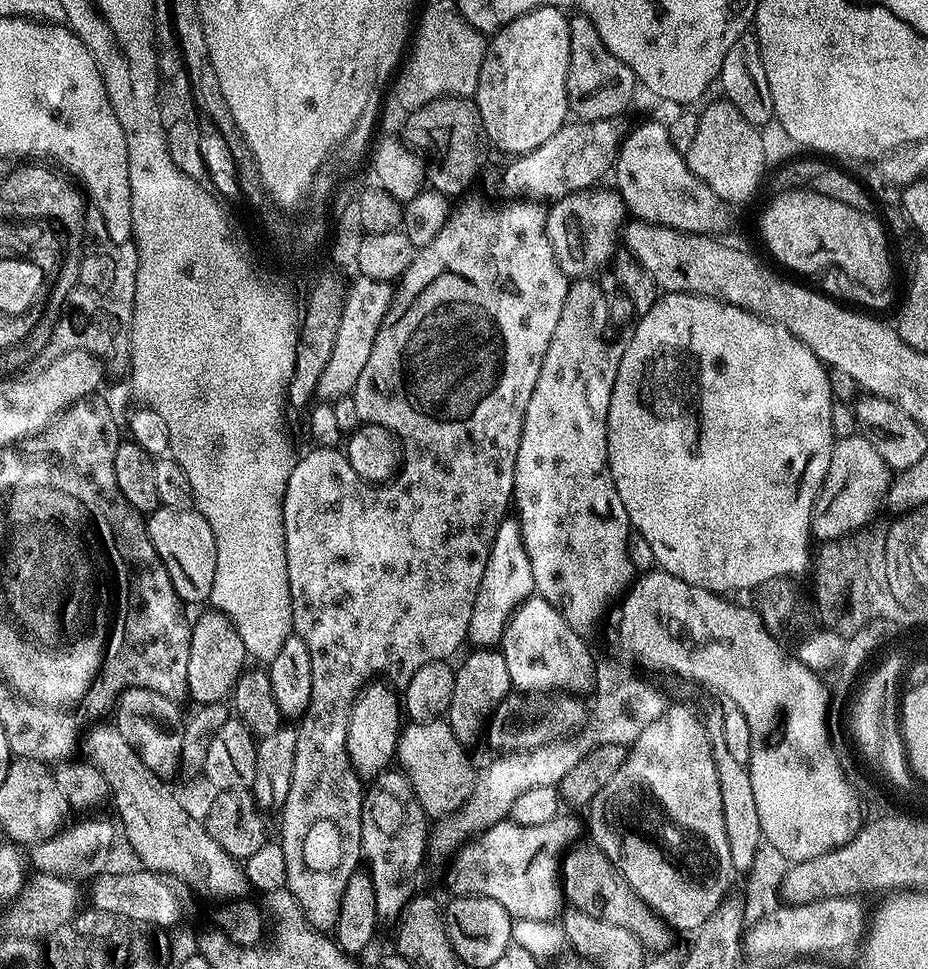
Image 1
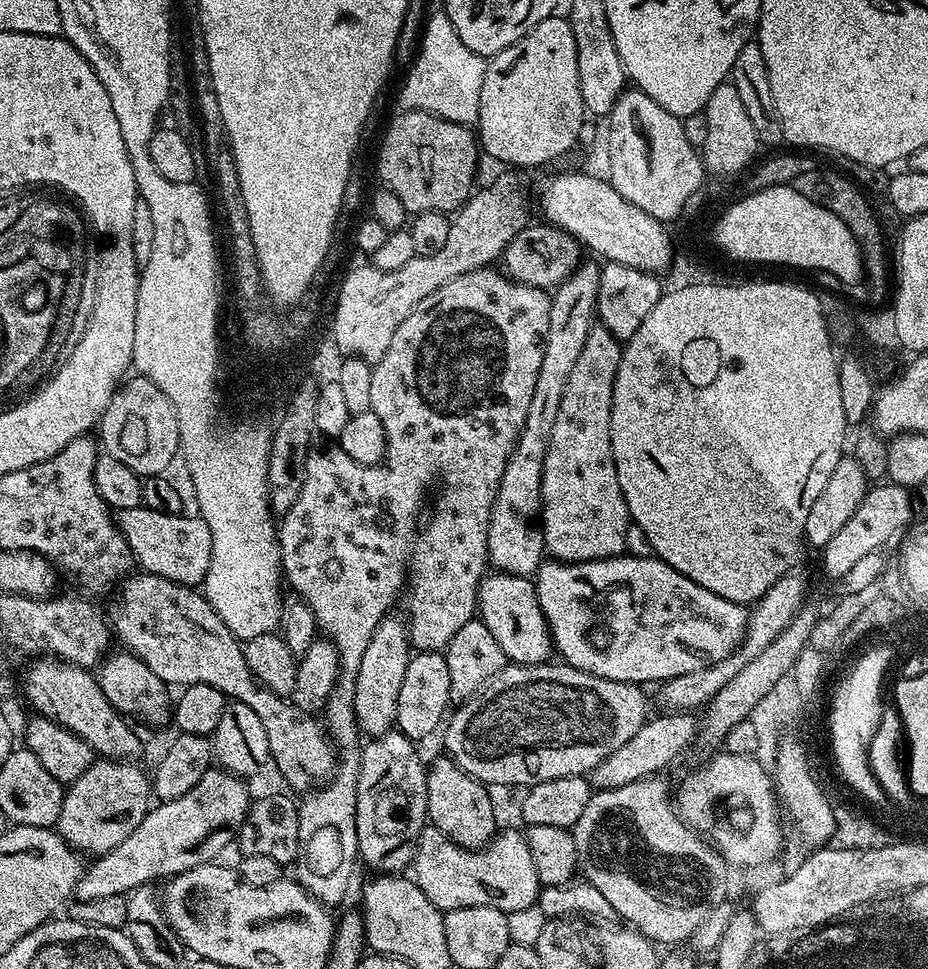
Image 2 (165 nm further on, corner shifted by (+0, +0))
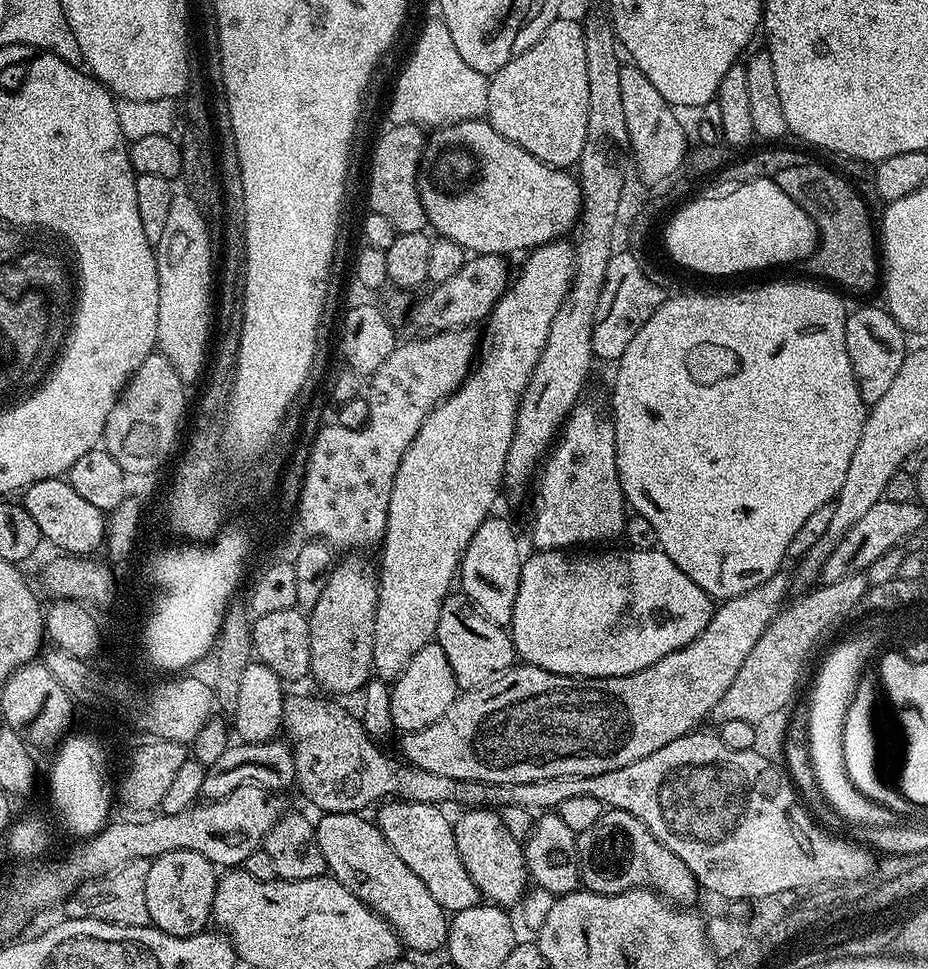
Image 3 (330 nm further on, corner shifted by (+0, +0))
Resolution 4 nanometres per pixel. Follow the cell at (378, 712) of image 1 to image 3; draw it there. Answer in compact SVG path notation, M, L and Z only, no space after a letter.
M561 238L553 240L550 244L542 244L538 248L531 249L523 257L525 260L524 265L520 268L520 273L517 276L515 273L511 277L508 289L502 293L500 301L493 306L492 311L486 317L486 323L483 325L483 328L485 327L484 336L482 332L482 339L478 344L478 359L475 361L472 371L468 373L464 383L451 396L441 400L436 405L436 409L425 418L414 442L410 442L410 446L398 466L398 474L394 478L394 486L390 490L388 525L382 541L384 553L380 556L380 564L378 563L378 602L374 622L374 662L372 667L379 679L387 682L396 681L402 674L402 670L406 670L406 666L410 666L410 658L414 658L414 654L418 654L418 650L422 650L422 646L433 643L438 626L438 614L442 610L442 602L453 591L460 560L464 557L464 548L470 546L470 538L474 534L474 530L478 530L478 526L482 526L482 522L488 519L493 511L492 503L495 502L496 495L502 492L506 454L510 450L510 442L514 438L514 426L516 425L516 415L520 409L520 399L524 396L526 386L534 374L534 366L546 346L546 338L550 334L550 322L554 322L554 314L558 314L558 306L562 306L568 293L568 287L572 284L572 268L576 264L576 249L569 241L568 244L566 241L567 239Z

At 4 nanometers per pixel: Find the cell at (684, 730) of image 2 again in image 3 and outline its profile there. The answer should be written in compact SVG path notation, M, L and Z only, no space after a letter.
M860 574L847 576L841 582L819 585L816 590L804 595L796 602L792 601L777 613L770 626L766 628L762 636L750 650L749 657L742 662L737 677L730 684L728 690L714 706L711 719L716 722L744 721L754 725L760 725L768 716L783 711L791 700L800 680L802 670L808 656L822 636L837 622L838 618L847 614L848 610L858 606L865 593L868 591L867 579Z

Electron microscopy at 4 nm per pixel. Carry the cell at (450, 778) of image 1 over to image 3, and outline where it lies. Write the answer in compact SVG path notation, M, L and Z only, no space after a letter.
M472 806L465 812L468 813L454 824L458 858L462 858L462 866L466 866L466 874L470 874L477 893L497 906L519 905L530 884L528 861L524 858L521 841L506 830L499 811Z

